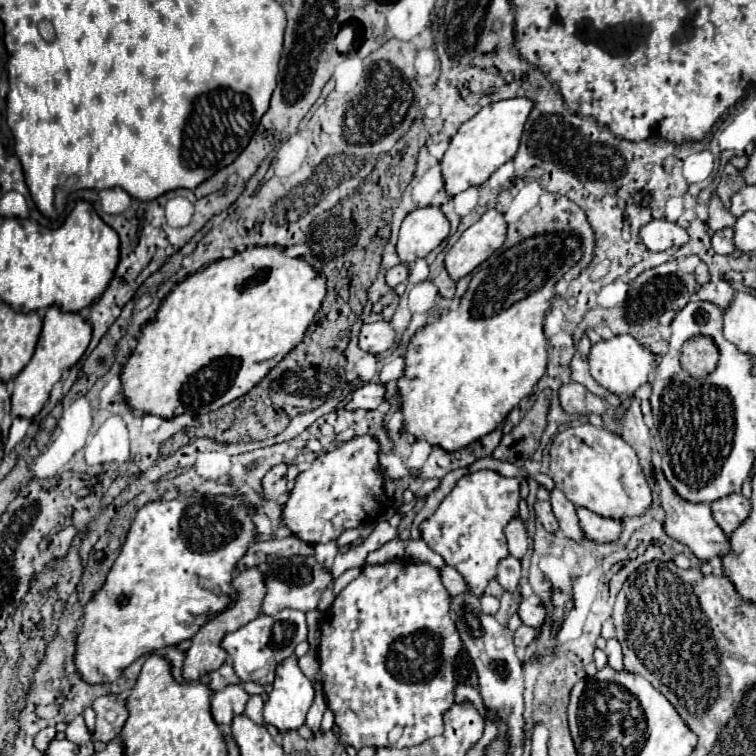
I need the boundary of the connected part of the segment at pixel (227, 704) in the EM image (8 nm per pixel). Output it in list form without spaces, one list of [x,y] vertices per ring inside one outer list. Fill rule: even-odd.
[[[228,685],[220,691],[214,691],[212,699],[210,699],[210,713],[212,713],[214,721],[220,727],[230,725],[236,715],[244,713],[248,697],[250,695],[238,685]]]

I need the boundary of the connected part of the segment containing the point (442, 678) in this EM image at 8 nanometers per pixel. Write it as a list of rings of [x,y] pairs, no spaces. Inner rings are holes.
[[[406,559],[382,563],[382,565],[364,565],[362,573],[348,583],[342,593],[336,597],[332,607],[328,609],[328,615],[322,621],[322,641],[320,641],[320,679],[324,687],[324,697],[328,703],[328,709],[336,717],[336,725],[340,727],[340,739],[346,745],[352,745],[354,749],[362,749],[366,745],[370,747],[410,747],[420,745],[430,737],[442,735],[442,715],[448,711],[448,707],[454,703],[454,657],[462,649],[460,635],[448,615],[450,607],[450,595],[442,585],[440,571],[434,569],[428,563],[412,563]]]

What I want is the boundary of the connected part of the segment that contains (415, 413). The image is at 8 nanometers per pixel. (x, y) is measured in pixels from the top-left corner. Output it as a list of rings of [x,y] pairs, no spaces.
[[[538,235],[538,237],[532,237],[532,239],[524,239],[520,241],[518,245],[514,245],[512,249],[500,253],[488,267],[480,269],[472,281],[470,281],[470,287],[468,291],[464,293],[462,301],[460,301],[460,307],[456,311],[448,311],[444,313],[438,321],[434,323],[428,323],[424,325],[420,331],[416,331],[416,335],[412,337],[410,345],[406,347],[406,353],[404,353],[404,375],[398,379],[398,393],[400,393],[400,411],[402,411],[402,417],[404,417],[404,425],[402,425],[402,433],[410,433],[414,435],[416,439],[424,439],[428,441],[430,445],[434,447],[442,447],[444,451],[452,453],[452,451],[458,451],[458,449],[464,449],[468,447],[470,443],[478,441],[480,437],[492,433],[504,419],[506,415],[520,403],[520,399],[528,397],[534,389],[534,385],[540,381],[540,377],[544,375],[546,371],[546,363],[548,363],[548,353],[546,353],[546,347],[548,347],[548,341],[546,341],[546,335],[544,335],[544,315],[546,311],[550,309],[550,305],[558,299],[556,297],[556,291],[554,291],[554,285],[556,281],[572,267],[580,261],[582,257],[582,247],[580,247],[580,239],[578,237],[560,237],[560,235]]]

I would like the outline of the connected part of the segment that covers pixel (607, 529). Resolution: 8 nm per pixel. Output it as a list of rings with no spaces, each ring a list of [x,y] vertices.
[[[578,507],[578,521],[582,531],[586,533],[588,539],[606,543],[606,541],[616,541],[620,535],[620,523],[610,517],[602,517],[586,507]]]

